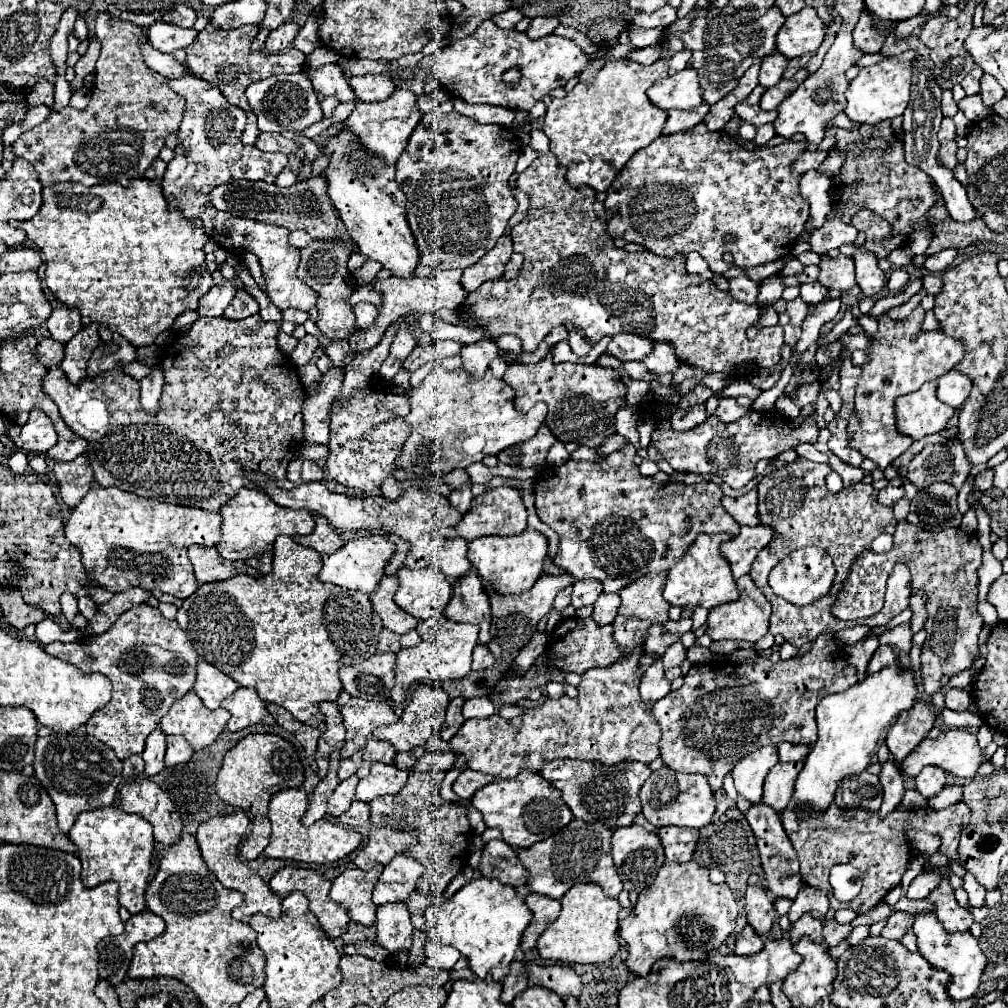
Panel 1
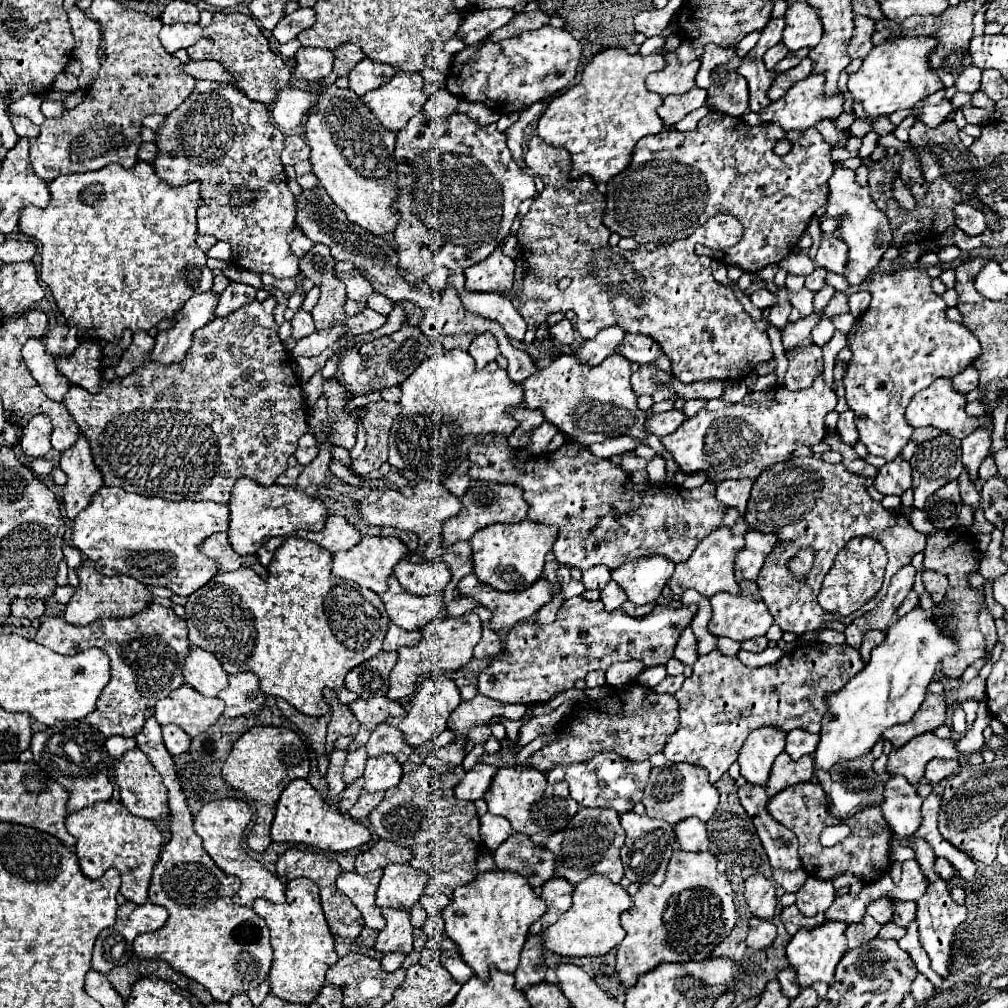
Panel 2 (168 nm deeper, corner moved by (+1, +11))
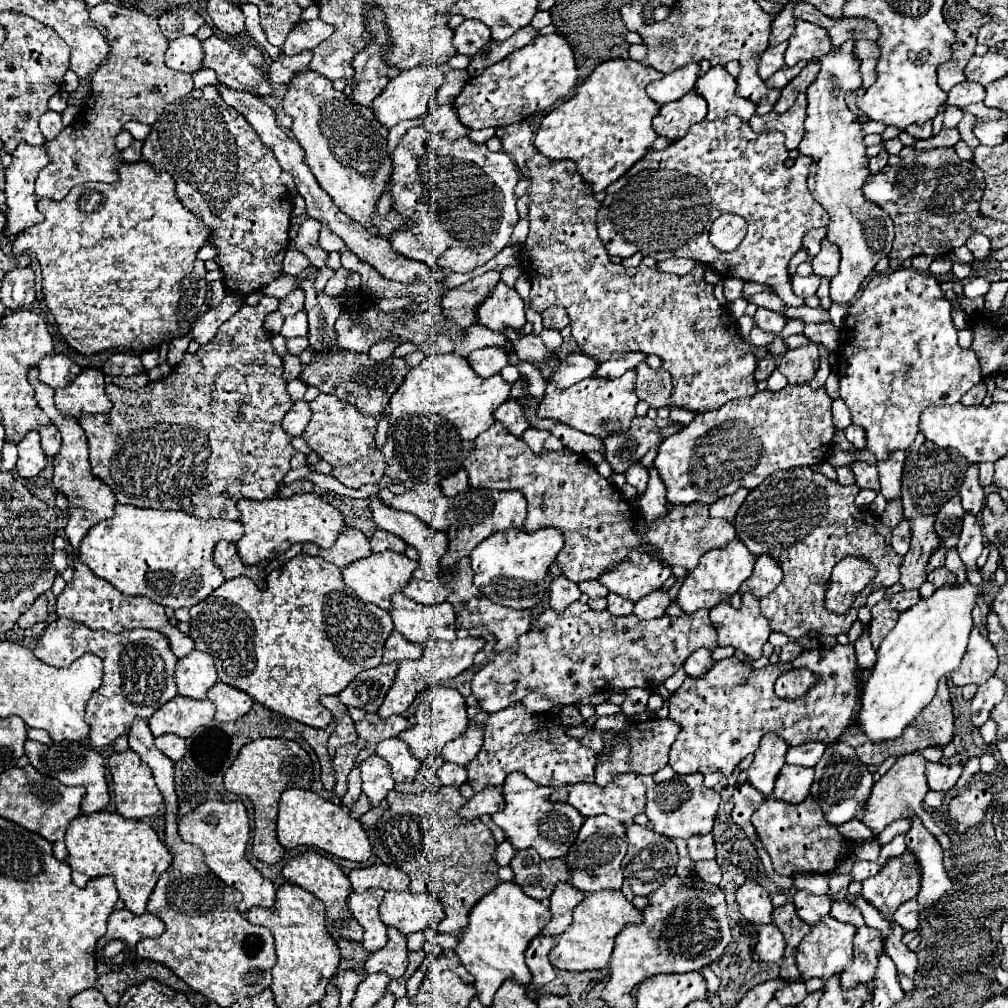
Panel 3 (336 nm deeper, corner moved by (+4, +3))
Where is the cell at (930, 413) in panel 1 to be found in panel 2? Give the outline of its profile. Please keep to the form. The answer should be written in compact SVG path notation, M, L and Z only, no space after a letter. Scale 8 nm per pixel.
M937 379L937 381L933 381L933 385L929 389L919 391L911 399L905 417L909 419L909 423L913 427L935 427L941 433L953 435L955 439L963 439L969 433L973 433L975 429L987 429L989 433L993 433L993 419L991 417L971 417L965 413L965 405L967 405L967 397L963 393L955 391L949 379Z

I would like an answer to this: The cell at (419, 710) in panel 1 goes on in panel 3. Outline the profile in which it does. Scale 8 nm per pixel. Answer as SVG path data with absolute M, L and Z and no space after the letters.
M432 687L432 689L427 689L423 693L420 705L416 707L414 719L416 719L416 723L410 729L402 731L398 737L410 747L410 753L416 759L424 761L426 757L440 753L442 747L446 745L446 741L458 737L466 729L466 725L468 725L466 701L464 701L464 697L456 689Z

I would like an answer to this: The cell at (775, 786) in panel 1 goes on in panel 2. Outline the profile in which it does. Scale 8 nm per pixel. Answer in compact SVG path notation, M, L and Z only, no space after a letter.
M781 753L771 769L771 777L767 783L767 795L773 797L779 791L797 785L797 783L807 783L813 777L813 757L803 755L801 759L793 761L787 753Z

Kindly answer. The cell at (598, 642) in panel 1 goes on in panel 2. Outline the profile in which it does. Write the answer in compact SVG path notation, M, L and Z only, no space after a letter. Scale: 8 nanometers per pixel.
M571 597L563 603L553 623L541 625L529 619L515 625L507 633L503 653L479 673L477 689L481 695L501 703L539 703L571 689L589 671L607 671L617 661L637 659L645 667L665 665L673 657L673 649L695 613L697 605L679 609L657 605L645 617L631 617L623 609L605 611L601 601Z

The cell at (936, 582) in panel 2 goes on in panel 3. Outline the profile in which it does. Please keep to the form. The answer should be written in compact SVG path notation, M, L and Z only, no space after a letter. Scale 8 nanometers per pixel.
M940 567L940 569L934 569L932 573L928 573L926 581L930 581L936 589L940 589L940 587L946 587L946 585L954 585L956 583L956 575L950 573L948 569Z

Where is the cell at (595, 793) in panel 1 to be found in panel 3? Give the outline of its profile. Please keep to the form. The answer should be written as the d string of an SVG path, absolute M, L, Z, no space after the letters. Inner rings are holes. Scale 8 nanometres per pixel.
M620 773L616 775L606 787L598 787L598 785L590 785L590 783L574 783L574 785L566 785L562 789L556 789L552 793L552 799L556 801L566 801L570 803L572 807L576 807L584 817L590 817L590 815L608 815L612 819L618 819L622 823L634 819L638 813L644 811L644 803L646 803L646 789L654 787L654 779L652 775L640 775L640 773ZM558 791L564 791L564 793L558 793Z

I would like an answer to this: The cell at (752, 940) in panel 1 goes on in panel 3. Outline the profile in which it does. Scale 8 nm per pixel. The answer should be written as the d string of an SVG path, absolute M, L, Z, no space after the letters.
M760 925L758 927L758 941L754 945L754 957L760 961L776 963L782 959L784 953L784 939L776 925Z

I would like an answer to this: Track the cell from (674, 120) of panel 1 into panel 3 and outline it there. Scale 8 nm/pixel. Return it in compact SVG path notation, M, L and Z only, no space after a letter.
M696 91L686 93L686 97L666 103L654 117L654 129L662 137L680 139L688 129L706 117L706 99Z

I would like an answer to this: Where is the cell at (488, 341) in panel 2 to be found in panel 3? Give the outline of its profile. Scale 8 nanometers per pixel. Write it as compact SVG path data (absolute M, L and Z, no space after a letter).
M482 347L468 355L468 363L480 377L486 379L500 373L500 369L508 365L508 357L502 347Z

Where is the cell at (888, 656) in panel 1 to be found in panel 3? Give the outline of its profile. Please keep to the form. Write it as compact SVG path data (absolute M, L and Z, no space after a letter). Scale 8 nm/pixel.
M864 627L864 633L860 635L860 639L854 643L854 649L856 649L856 657L858 657L858 667L866 673L872 671L874 663L876 663L876 651L870 643L870 637L868 637L868 627Z

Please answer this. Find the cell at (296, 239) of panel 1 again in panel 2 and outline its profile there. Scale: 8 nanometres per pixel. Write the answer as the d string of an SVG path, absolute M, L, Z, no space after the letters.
M293 229L293 231L287 235L287 241L289 241L293 253L295 253L299 259L315 245L315 243L313 243L309 237L305 237L299 229Z

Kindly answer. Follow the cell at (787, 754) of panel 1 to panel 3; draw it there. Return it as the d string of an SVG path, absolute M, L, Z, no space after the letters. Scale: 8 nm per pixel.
M802 743L802 745L790 747L786 753L786 763L788 765L814 767L820 761L824 749L826 749L824 743Z

